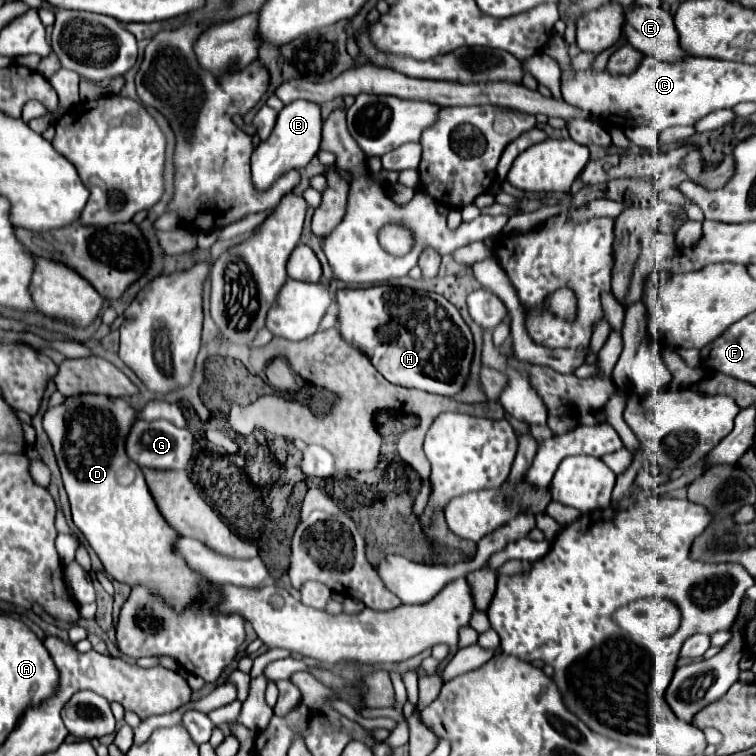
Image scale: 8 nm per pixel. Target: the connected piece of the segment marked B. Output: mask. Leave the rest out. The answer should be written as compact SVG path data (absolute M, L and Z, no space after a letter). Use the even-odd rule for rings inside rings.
M292 102L292 104L284 106L278 114L272 134L252 154L252 184L254 184L254 188L258 192L264 192L282 174L308 166L310 160L320 150L320 140L322 140L320 106L316 106L312 102Z

